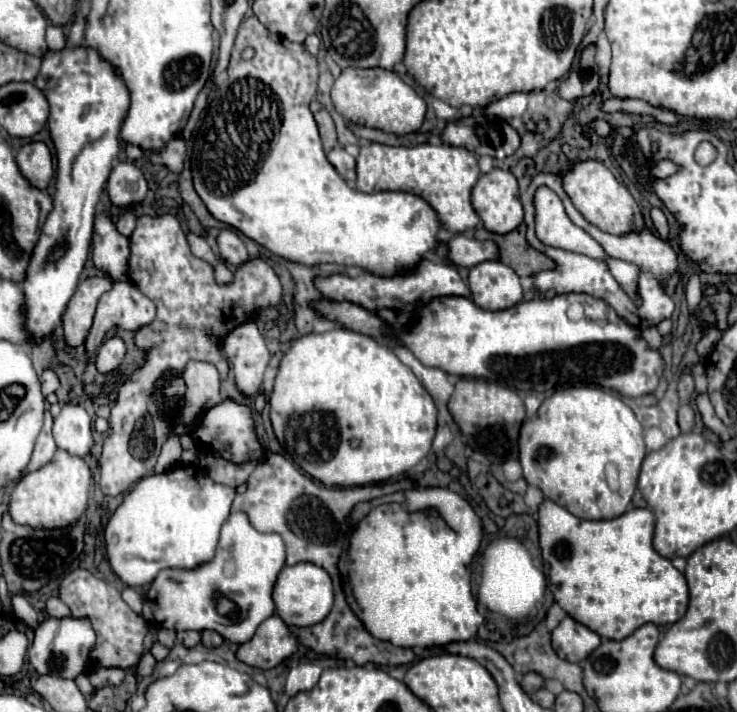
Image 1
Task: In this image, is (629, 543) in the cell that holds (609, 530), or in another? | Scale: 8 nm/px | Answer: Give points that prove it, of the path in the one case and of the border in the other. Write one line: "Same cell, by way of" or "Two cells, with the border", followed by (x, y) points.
Same cell, by way of (617, 544)

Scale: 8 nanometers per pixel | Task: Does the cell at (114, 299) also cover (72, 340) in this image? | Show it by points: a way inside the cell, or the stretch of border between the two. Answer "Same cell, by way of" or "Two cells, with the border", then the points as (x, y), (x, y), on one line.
Two cells, with the border (85, 344), (85, 340), (93, 325), (98, 301), (106, 291), (112, 288), (113, 282)

